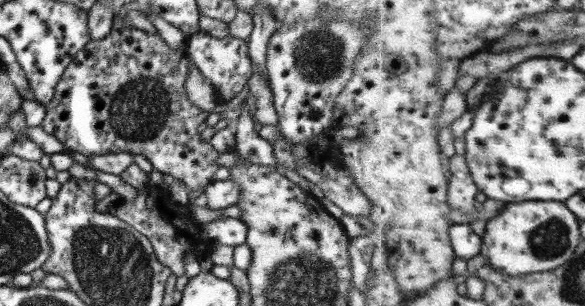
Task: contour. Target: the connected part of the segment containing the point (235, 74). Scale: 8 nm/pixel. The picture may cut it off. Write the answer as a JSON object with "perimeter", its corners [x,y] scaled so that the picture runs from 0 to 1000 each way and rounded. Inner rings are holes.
{"perimeter":[[[342,101],[321,121],[318,167],[340,235],[364,278],[373,333],[381,343],[398,327],[402,310],[419,288],[419,275],[424,275],[431,239],[431,196],[424,176],[422,127],[415,131],[395,118],[378,127]]]}

